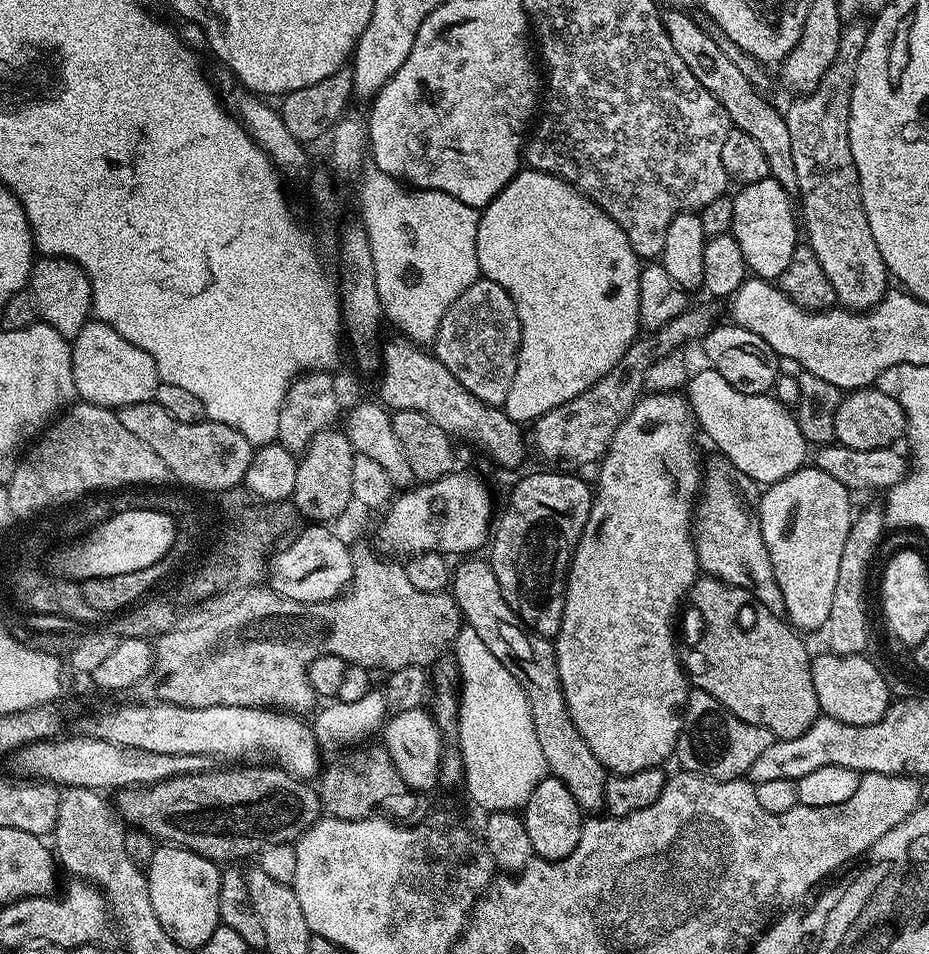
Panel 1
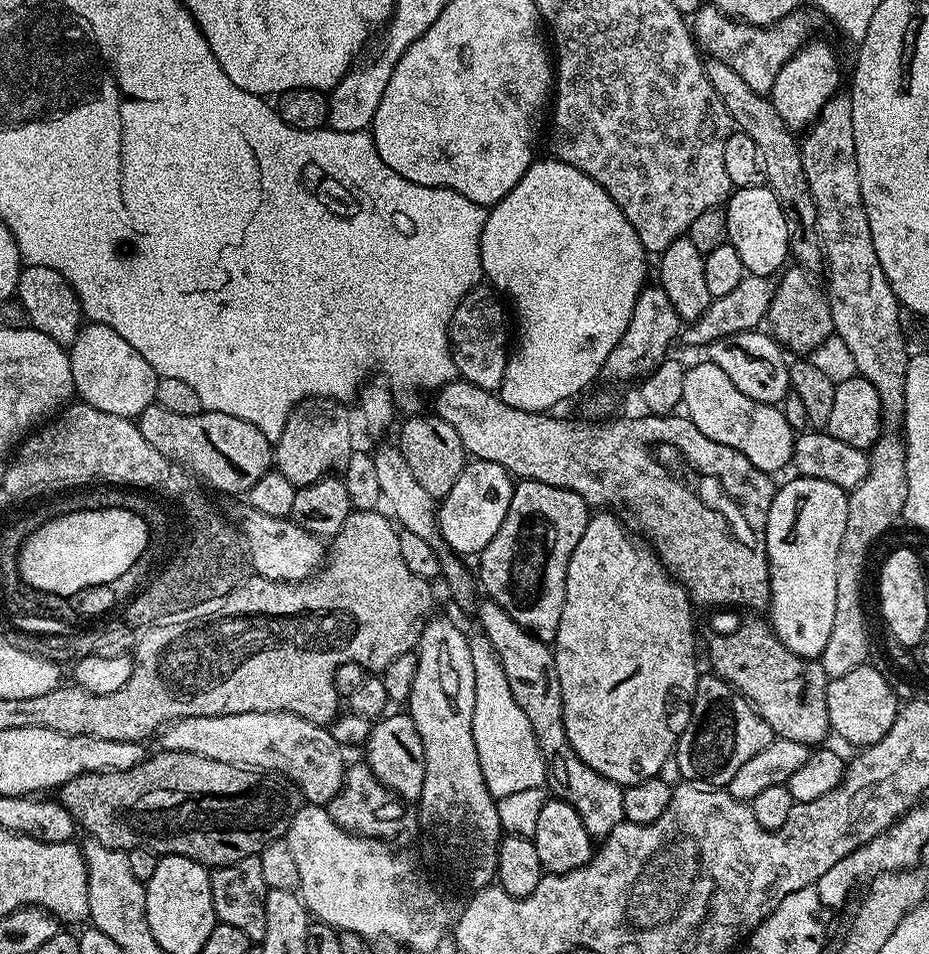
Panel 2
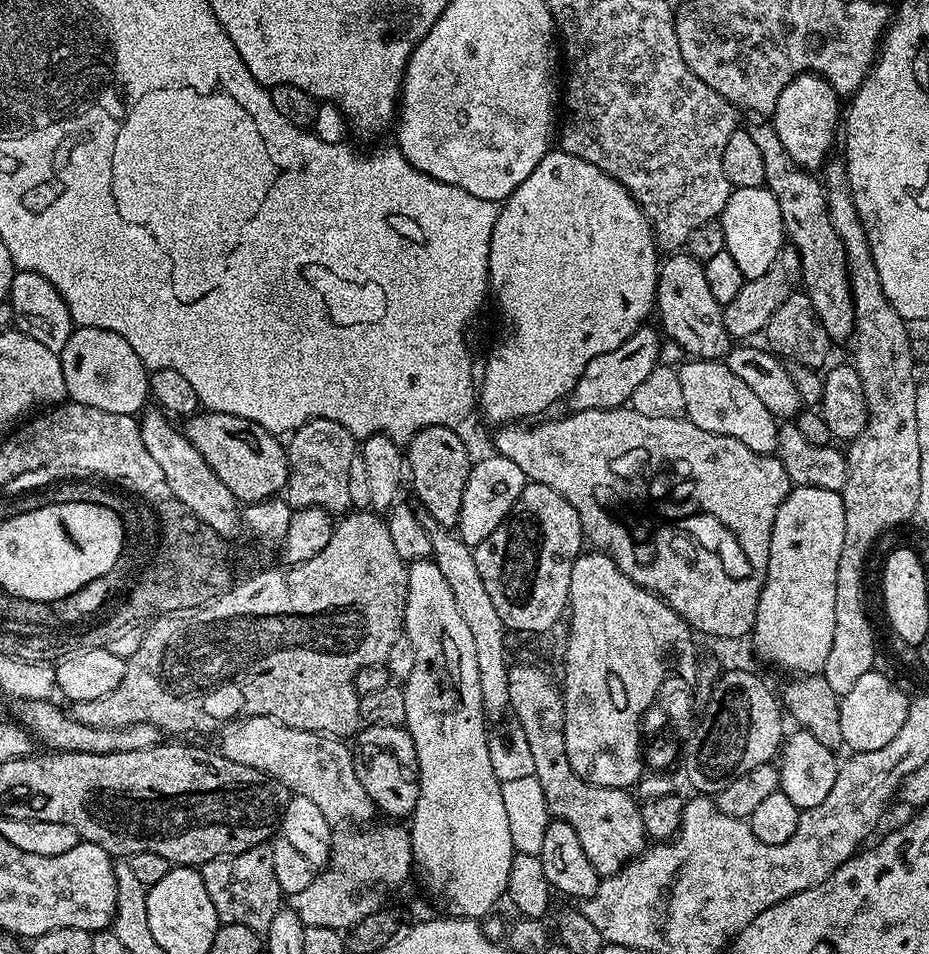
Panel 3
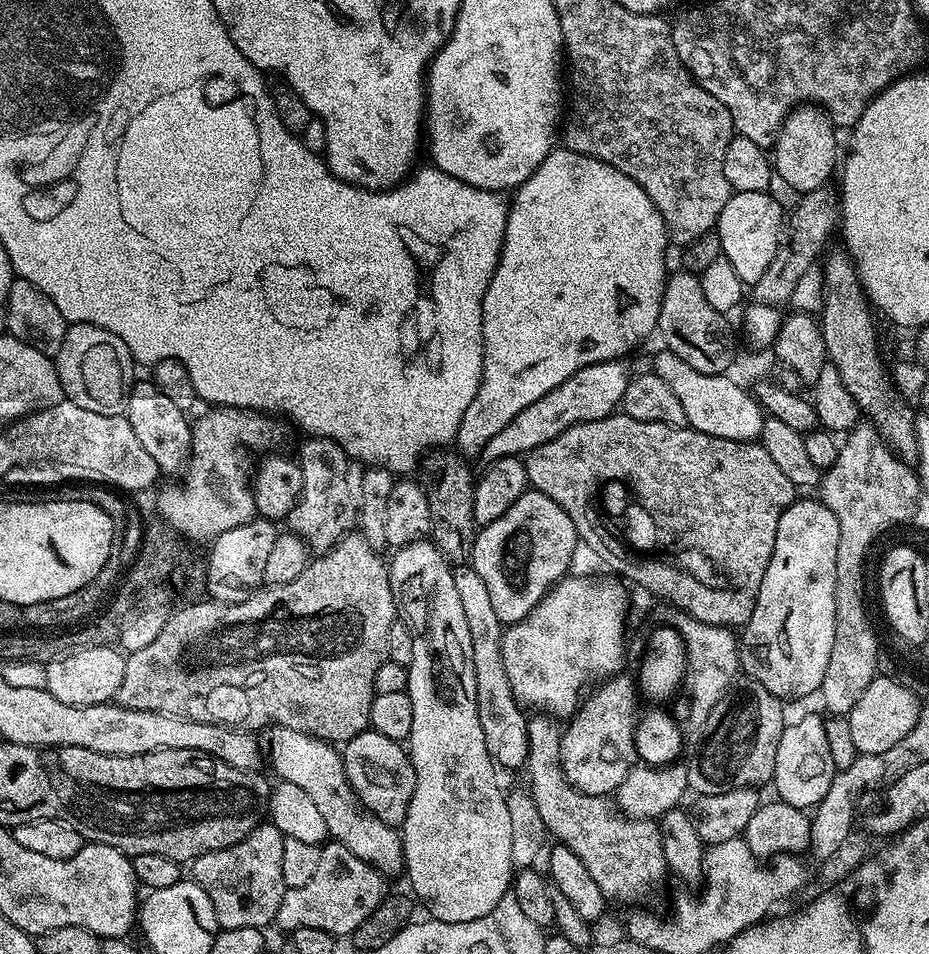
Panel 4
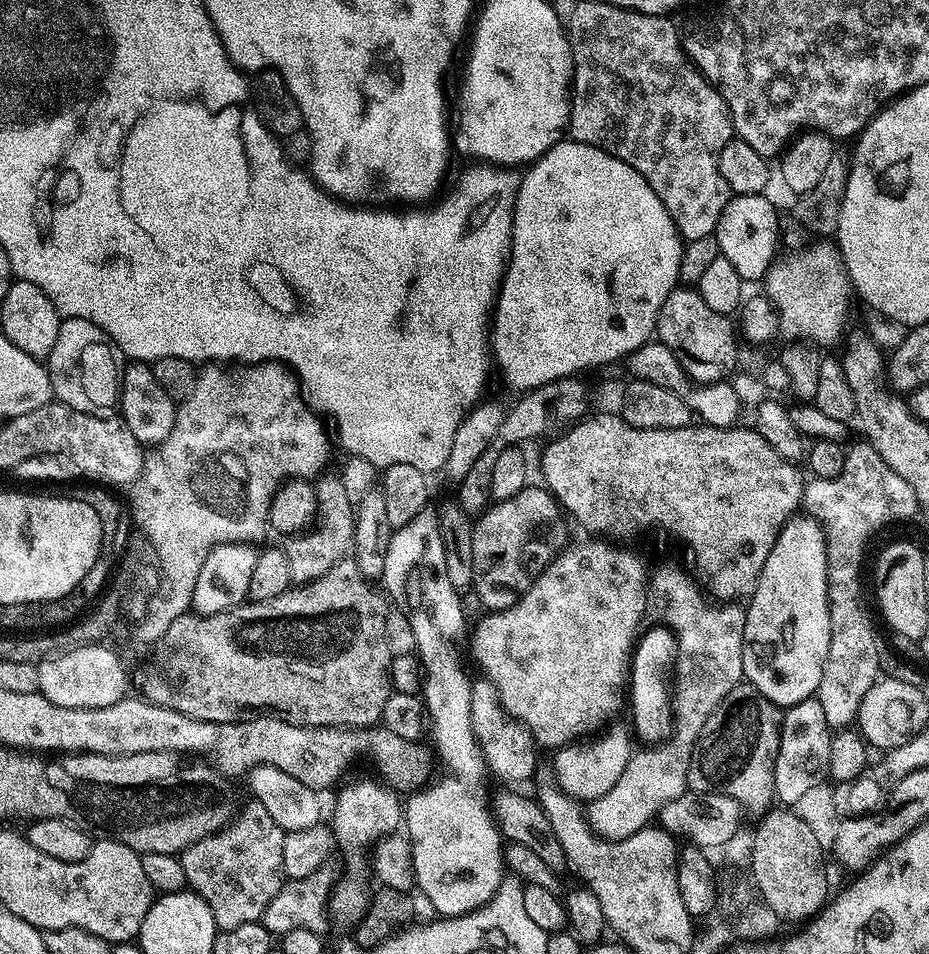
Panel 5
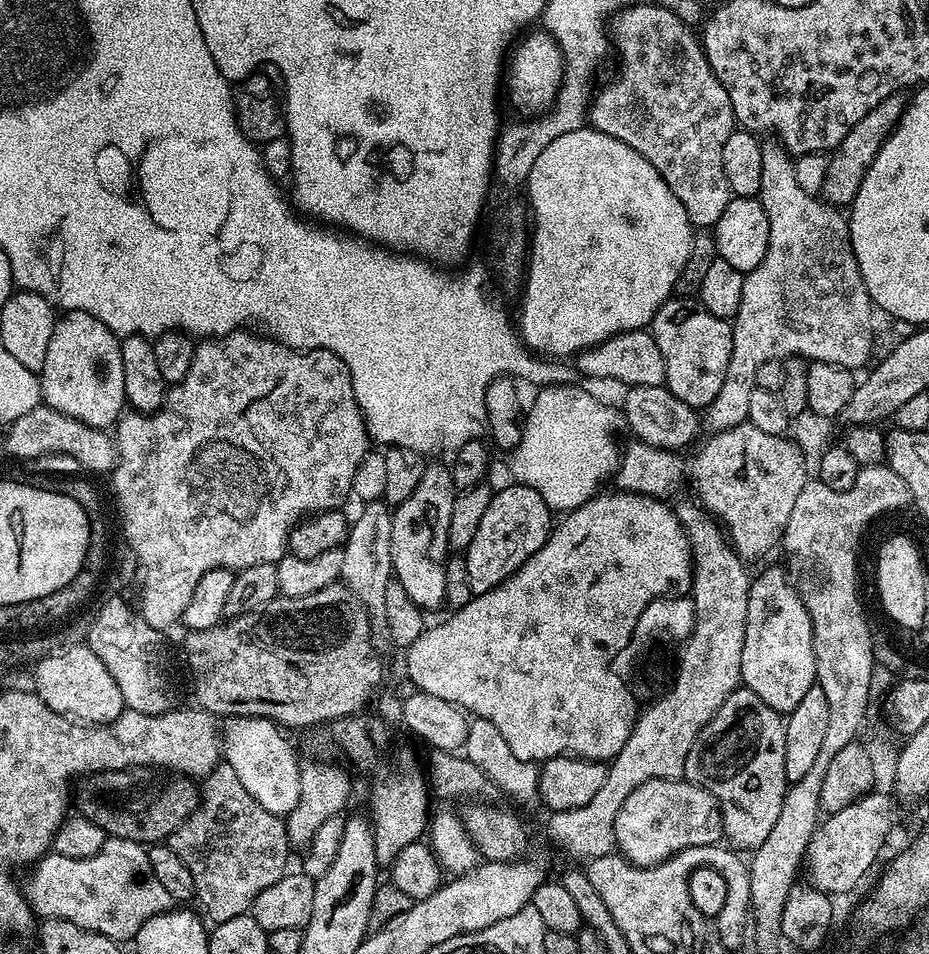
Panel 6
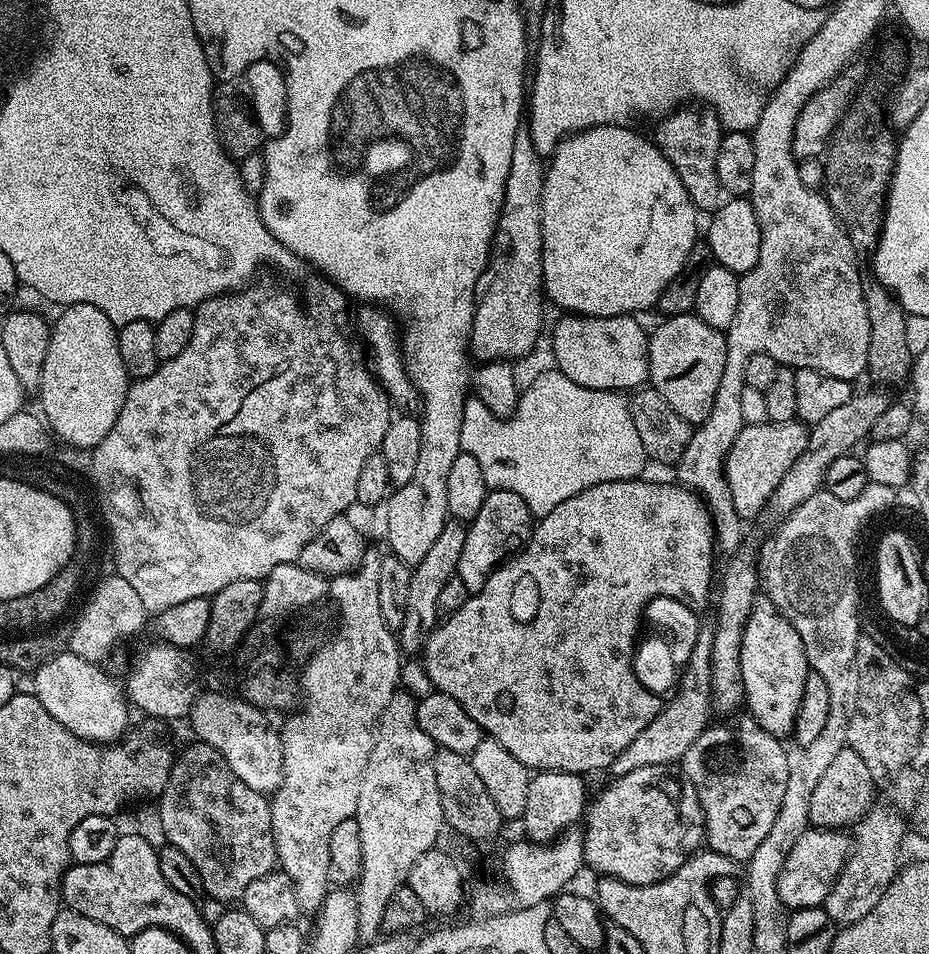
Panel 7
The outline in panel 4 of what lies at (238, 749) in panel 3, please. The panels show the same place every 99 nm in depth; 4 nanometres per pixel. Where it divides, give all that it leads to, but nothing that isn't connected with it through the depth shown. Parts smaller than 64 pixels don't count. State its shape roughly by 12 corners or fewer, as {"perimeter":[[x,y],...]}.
{"perimeter":[[276,726],[266,756],[328,836],[384,873],[404,841],[357,800],[329,741]]}

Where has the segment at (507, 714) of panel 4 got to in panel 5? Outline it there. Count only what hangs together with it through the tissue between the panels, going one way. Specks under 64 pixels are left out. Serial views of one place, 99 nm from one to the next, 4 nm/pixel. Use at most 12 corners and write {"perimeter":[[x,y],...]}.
{"perimeter":[[476,678],[470,726],[484,767],[509,785],[536,772],[538,745]]}

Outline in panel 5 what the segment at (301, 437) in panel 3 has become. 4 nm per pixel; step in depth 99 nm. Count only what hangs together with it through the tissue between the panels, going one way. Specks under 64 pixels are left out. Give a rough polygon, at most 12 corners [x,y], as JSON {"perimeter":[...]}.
{"perimeter":[[335,475],[315,485],[318,525],[283,545],[296,586],[352,551],[354,501]]}

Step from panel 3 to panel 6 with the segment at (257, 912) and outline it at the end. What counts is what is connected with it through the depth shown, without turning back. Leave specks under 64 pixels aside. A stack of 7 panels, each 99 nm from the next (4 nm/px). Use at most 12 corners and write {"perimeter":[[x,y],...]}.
{"perimeter":[[226,762],[170,843],[217,924],[290,868],[287,823]]}

